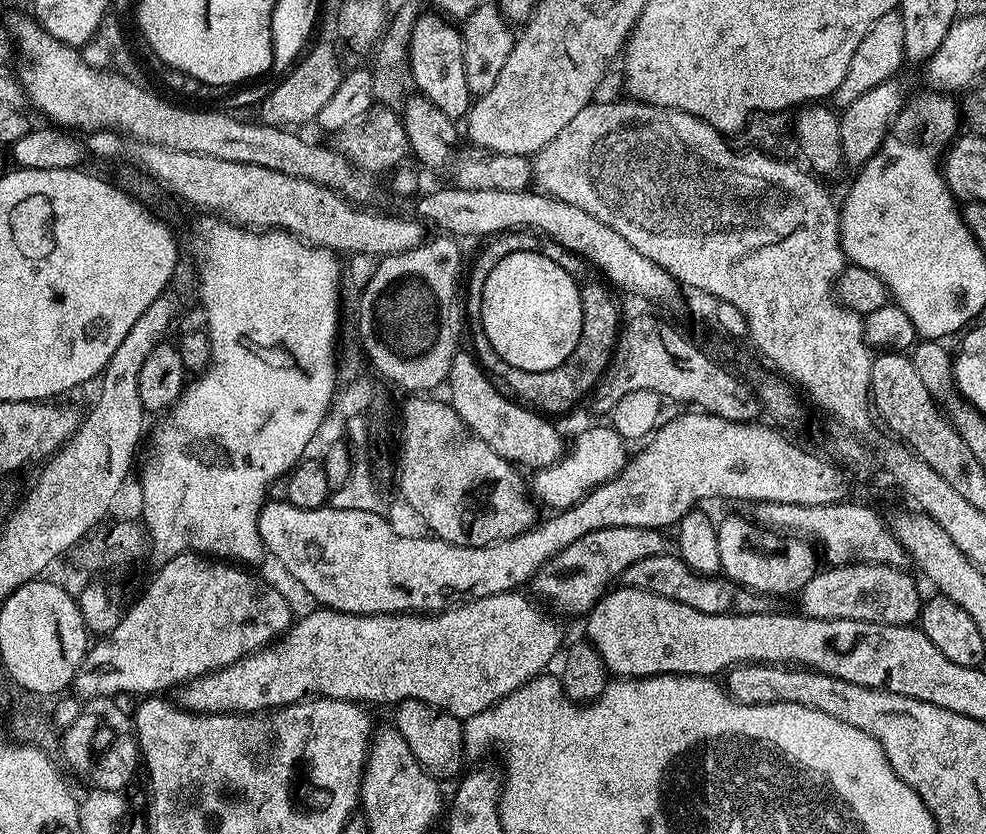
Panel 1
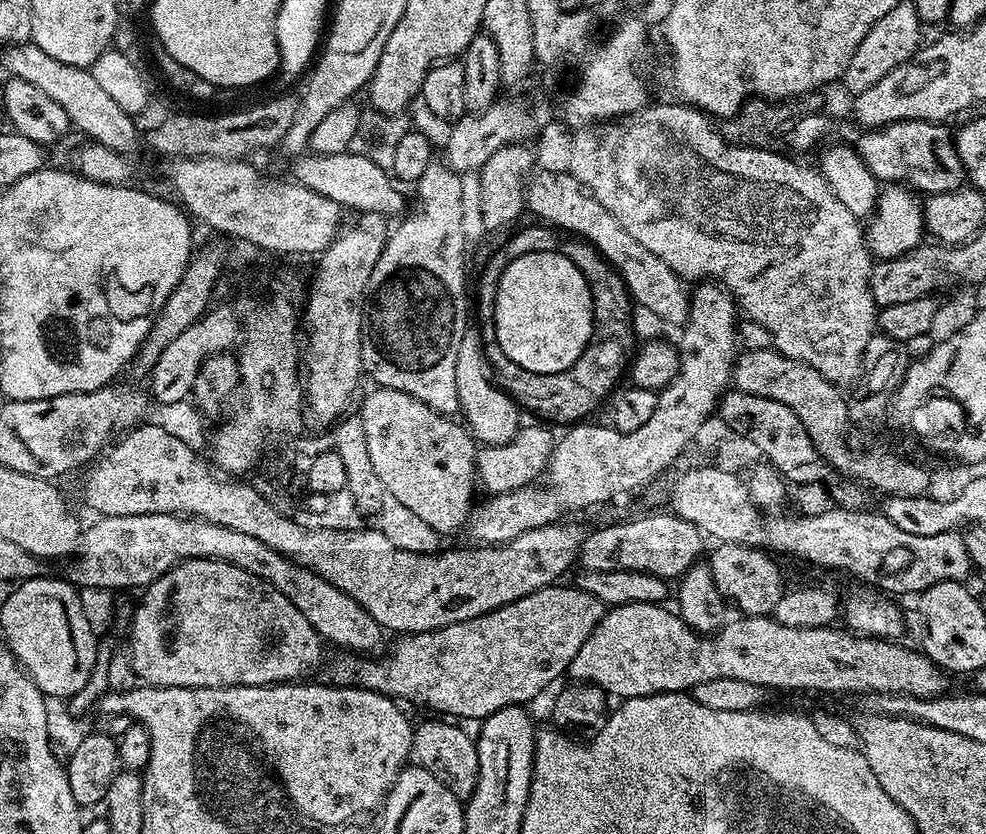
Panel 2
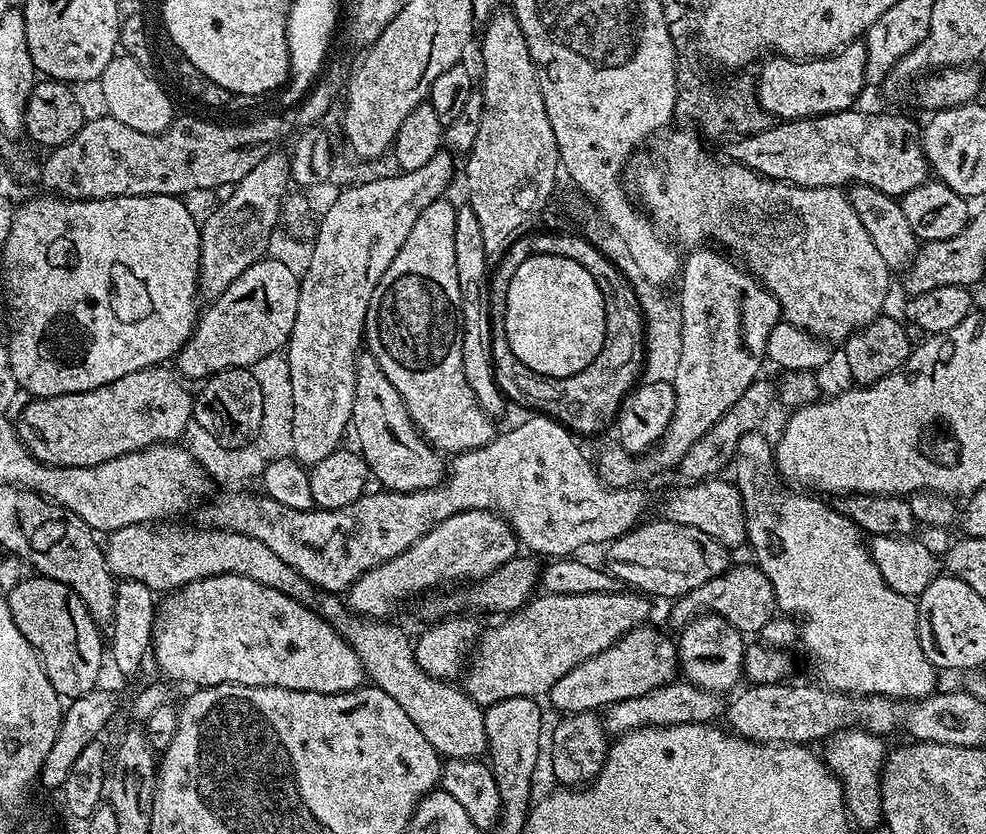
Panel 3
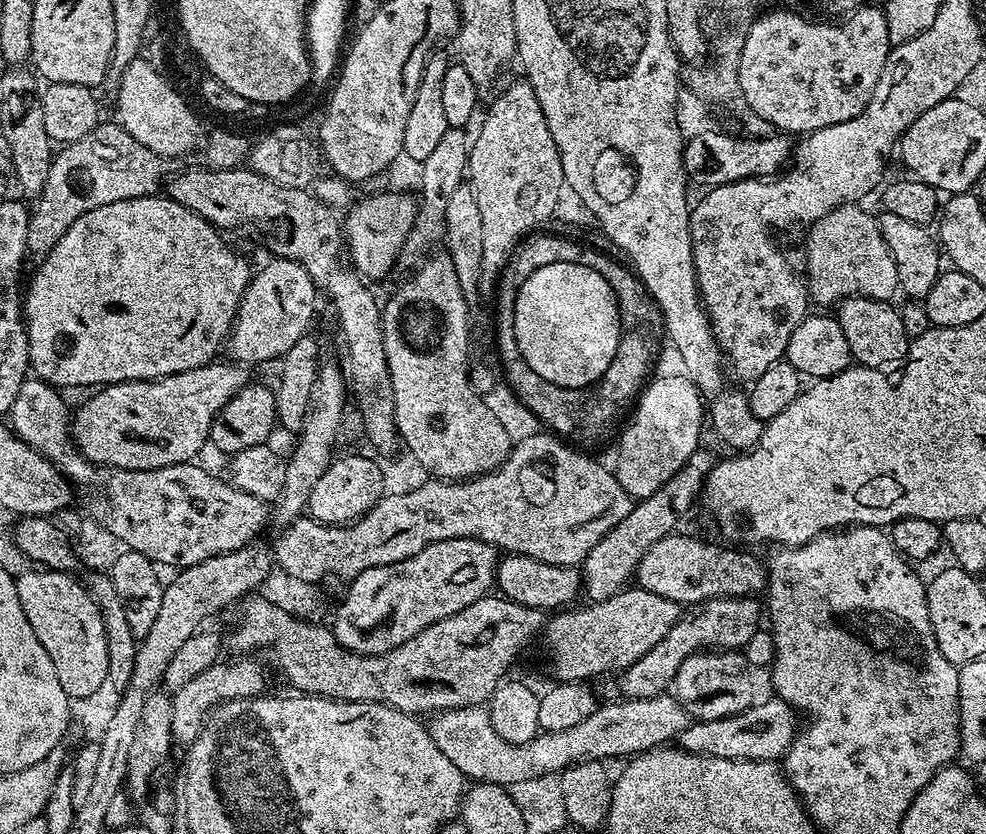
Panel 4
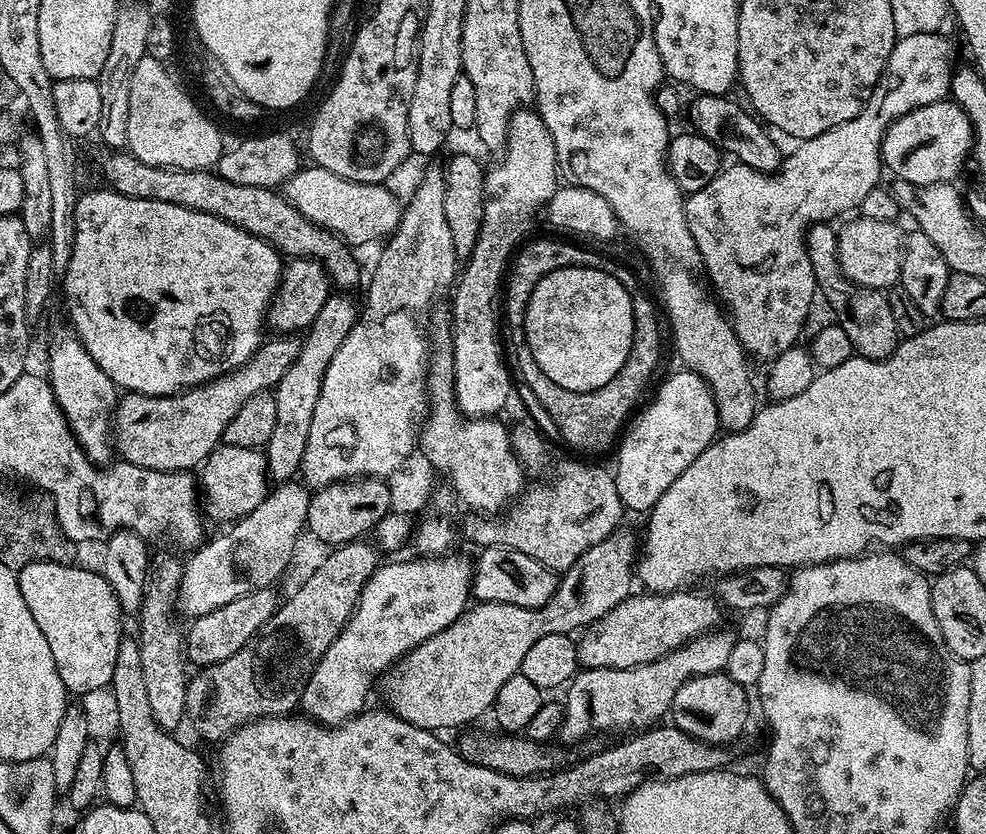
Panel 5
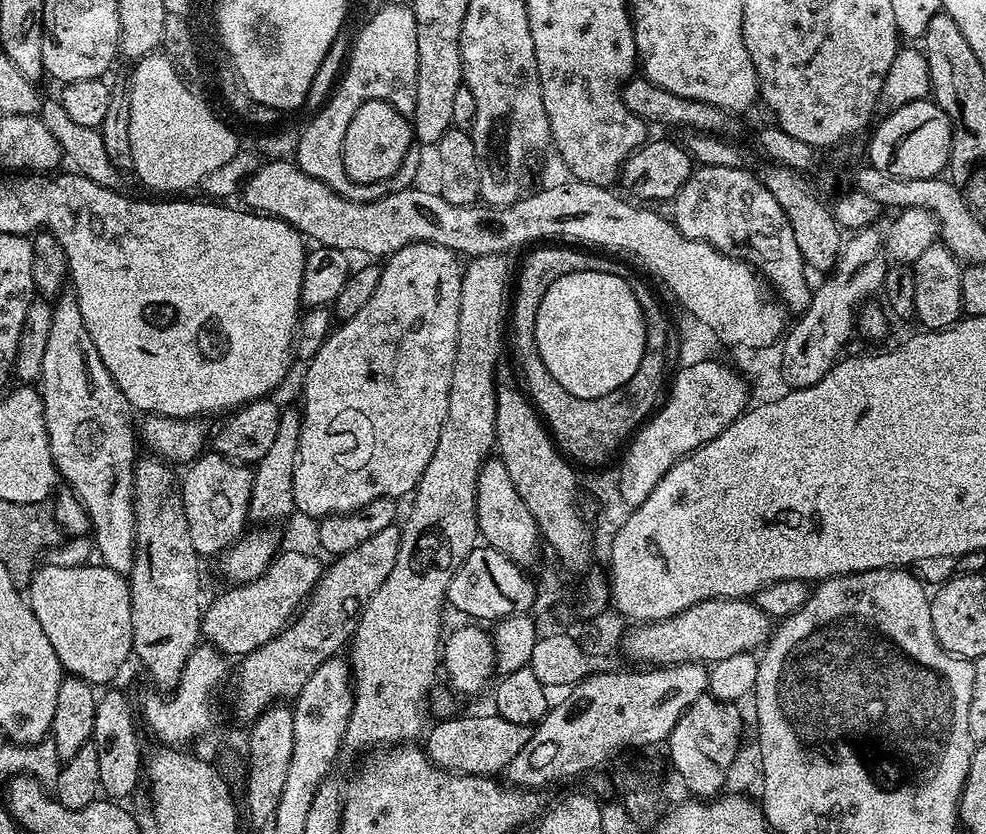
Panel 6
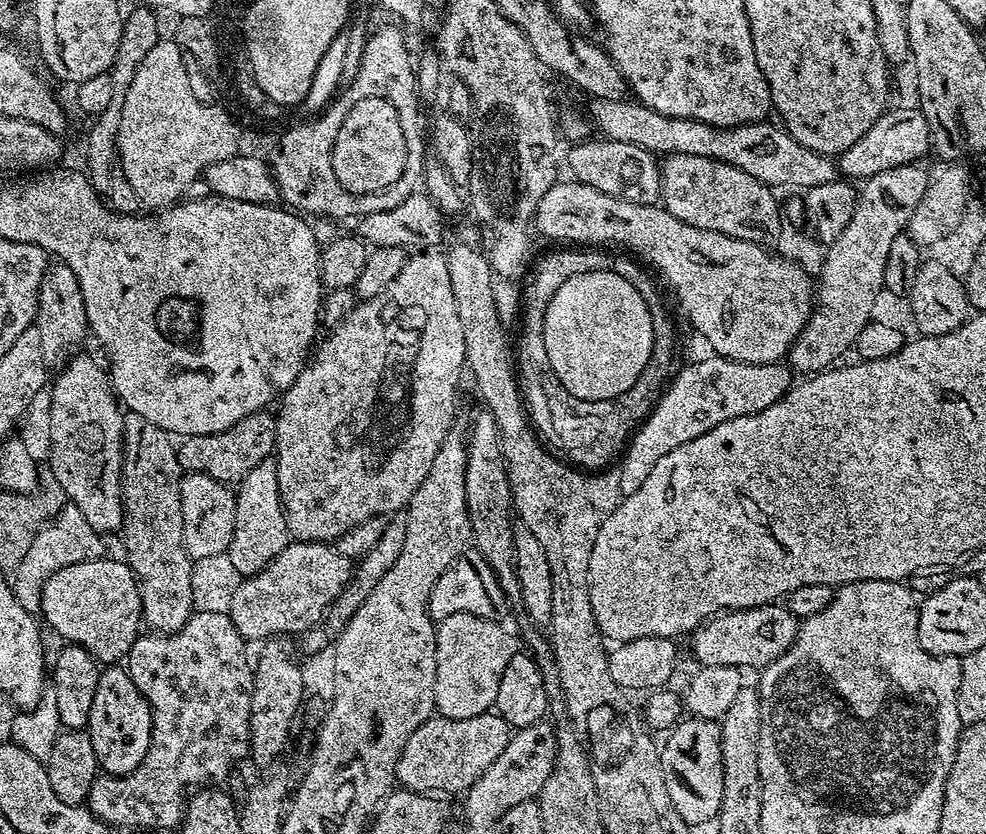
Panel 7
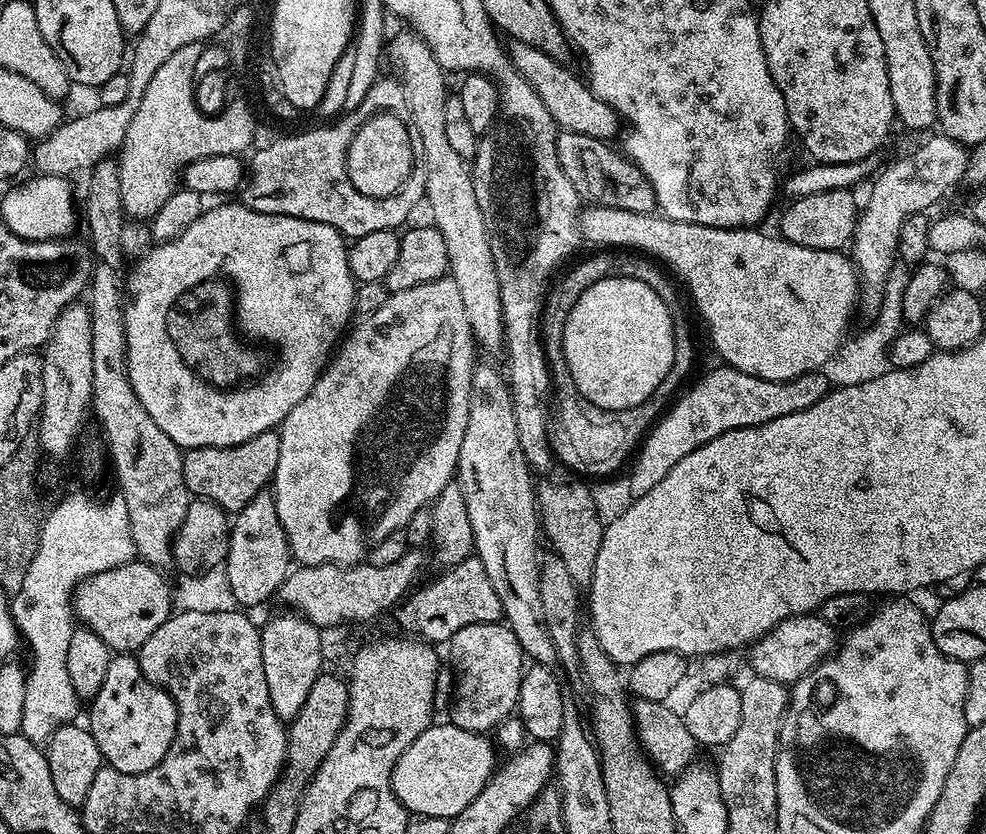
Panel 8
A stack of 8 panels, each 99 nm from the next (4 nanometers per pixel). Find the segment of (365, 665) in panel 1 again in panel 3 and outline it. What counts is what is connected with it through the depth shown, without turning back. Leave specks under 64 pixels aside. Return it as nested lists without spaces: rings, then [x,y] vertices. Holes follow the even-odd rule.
[[[632,590],[537,595],[481,635],[462,676],[463,691],[481,706],[506,698],[547,697],[562,674],[586,662],[586,658],[602,654],[630,630],[641,627],[647,621],[648,604],[649,597]]]

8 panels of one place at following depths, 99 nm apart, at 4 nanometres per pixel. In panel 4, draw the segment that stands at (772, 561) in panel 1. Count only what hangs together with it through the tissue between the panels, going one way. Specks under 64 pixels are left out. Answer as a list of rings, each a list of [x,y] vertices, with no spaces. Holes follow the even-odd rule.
[[[716,596],[701,604],[685,607],[679,618],[658,646],[654,646],[638,662],[619,673],[621,697],[637,700],[659,696],[669,691],[678,666],[693,653],[701,650],[740,650],[762,628],[762,604],[752,596]]]

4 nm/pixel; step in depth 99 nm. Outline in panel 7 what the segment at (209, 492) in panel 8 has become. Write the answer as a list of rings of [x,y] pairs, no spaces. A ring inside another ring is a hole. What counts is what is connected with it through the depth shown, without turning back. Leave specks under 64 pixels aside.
[[[268,410],[256,412],[218,434],[183,437],[176,446],[181,469],[185,473],[201,472],[229,486],[244,480],[276,451],[276,416],[270,413]]]

